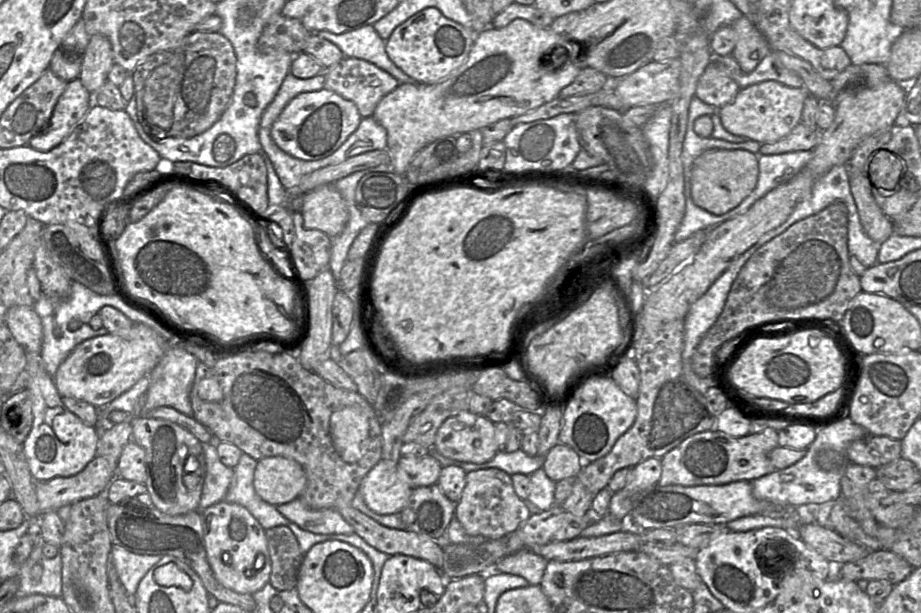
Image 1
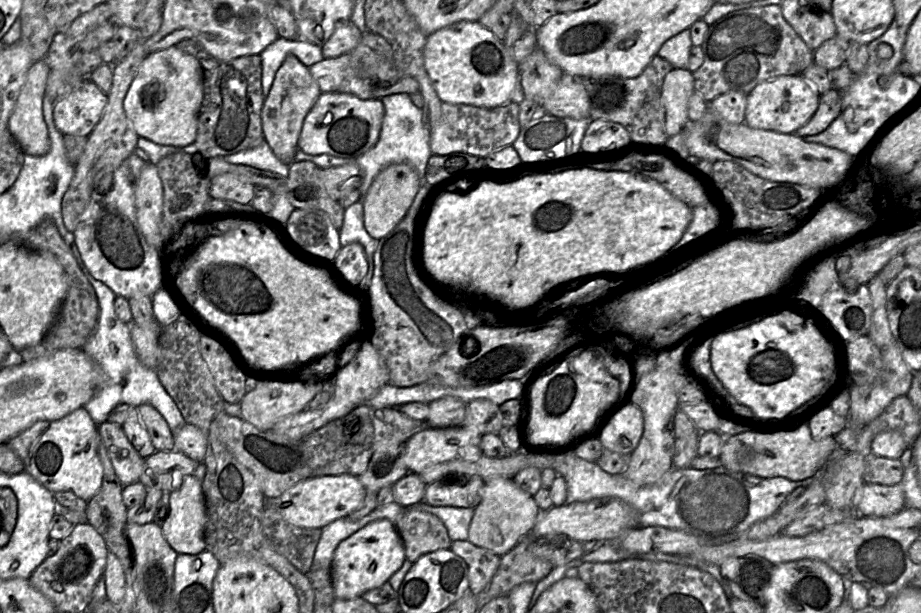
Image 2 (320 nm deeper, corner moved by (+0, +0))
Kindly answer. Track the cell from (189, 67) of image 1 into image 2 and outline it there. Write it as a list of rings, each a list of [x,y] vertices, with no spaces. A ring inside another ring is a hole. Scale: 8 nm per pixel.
[[[185,39],[175,46],[181,51],[194,56],[202,67],[203,100],[198,114],[197,135],[193,142],[197,152],[204,156],[224,157],[254,148],[265,141],[261,122],[261,110],[265,98],[262,92],[262,62],[260,55],[245,55],[229,61],[221,61],[211,56],[196,40]]]

